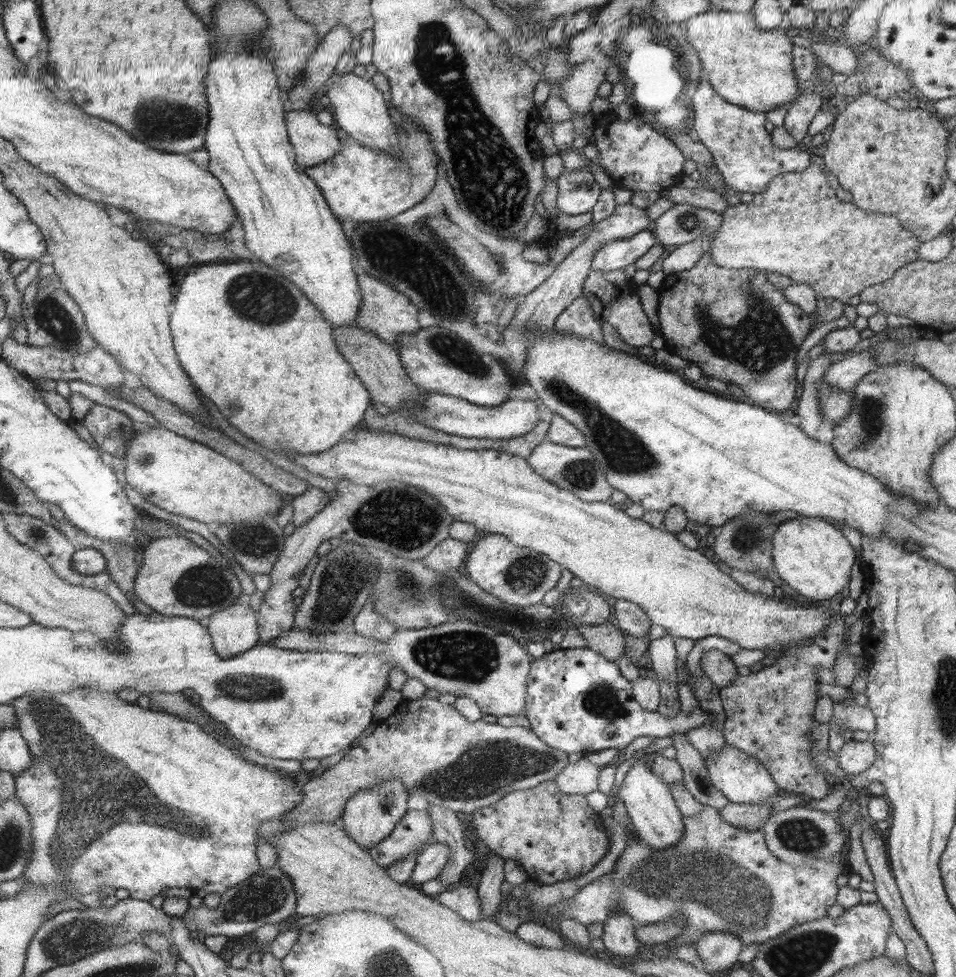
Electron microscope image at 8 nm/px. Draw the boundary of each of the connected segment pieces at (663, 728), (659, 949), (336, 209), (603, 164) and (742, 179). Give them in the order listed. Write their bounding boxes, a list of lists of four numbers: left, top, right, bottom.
[[524,648,717,756],[543,805,841,958],[303,116,439,224],[591,111,685,193],[689,76,809,195]]

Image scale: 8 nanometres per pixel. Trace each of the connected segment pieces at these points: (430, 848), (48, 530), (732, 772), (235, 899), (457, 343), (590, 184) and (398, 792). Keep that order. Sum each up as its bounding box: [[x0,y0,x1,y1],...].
[[408,841,448,885],[4,513,137,616],[703,746,778,804],[178,866,296,936],[394,327,511,407],[556,170,601,216],[342,778,409,848]]

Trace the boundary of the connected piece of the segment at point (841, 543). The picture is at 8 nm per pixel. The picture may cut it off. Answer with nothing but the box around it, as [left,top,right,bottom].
[771,515,853,600]

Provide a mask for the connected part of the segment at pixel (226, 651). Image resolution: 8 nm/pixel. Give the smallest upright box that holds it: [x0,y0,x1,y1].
[207,600,258,658]

